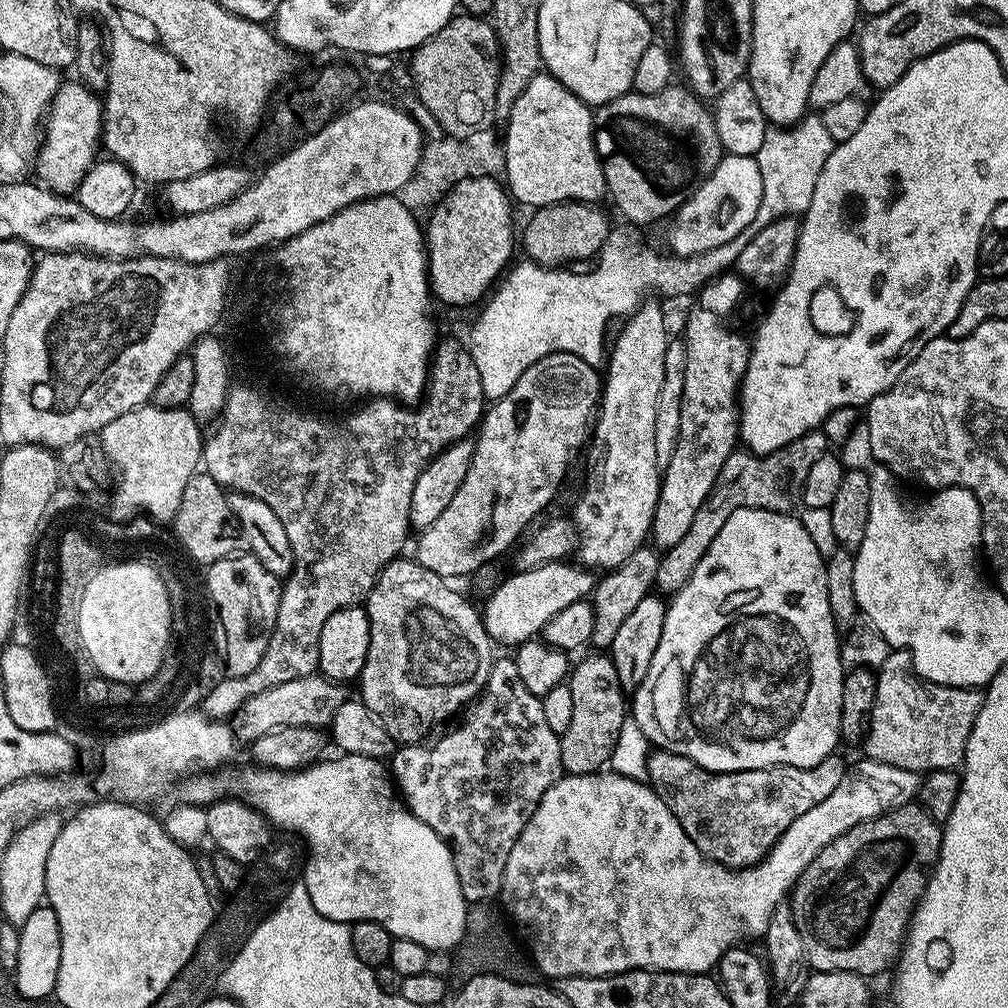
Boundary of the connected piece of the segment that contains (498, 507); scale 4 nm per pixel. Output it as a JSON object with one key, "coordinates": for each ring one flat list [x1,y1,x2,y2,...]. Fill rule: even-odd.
{"coordinates":[[551,353,526,369,513,389,485,411,478,425,480,437,474,440,476,449,470,470,466,470,466,478,462,486,458,486,458,494,454,494,450,506,442,510,434,526,419,533,420,541,414,553,416,563,426,566,426,570,434,574,453,578,476,572,495,556,502,555,508,547,511,549,533,523,531,520,551,502,556,487,568,472,568,459,572,452,578,451,583,444,585,447,594,420,593,413,597,411,601,396,601,373,572,353]]}

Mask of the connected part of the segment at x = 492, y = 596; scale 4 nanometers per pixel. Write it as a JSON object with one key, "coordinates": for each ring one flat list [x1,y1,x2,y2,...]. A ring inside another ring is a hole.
{"coordinates":[[572,562,543,564,534,570,513,571,512,576,506,577,489,594,484,608,482,604,484,629,489,637,497,645,525,644,528,640,539,637,543,633,546,622,550,622,550,618,554,618,558,610,570,606,570,602,578,602,591,597,594,587,593,573,583,566,573,564]]}

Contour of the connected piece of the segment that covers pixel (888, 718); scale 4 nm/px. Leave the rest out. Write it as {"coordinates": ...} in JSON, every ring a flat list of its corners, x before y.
{"coordinates":[[907,650,889,651,886,662,876,672,876,697,870,718,868,739,862,745,863,755,869,760,886,762,902,770,921,774,937,772,943,768,959,769,964,763,966,742,970,730,982,710,984,692,980,688,953,688,950,684,935,684,917,676,912,666,912,654]]}

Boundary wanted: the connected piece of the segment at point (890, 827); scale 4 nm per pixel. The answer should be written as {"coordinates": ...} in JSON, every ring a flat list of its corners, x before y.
{"coordinates":[[911,803,862,822,827,844,818,858,806,866,790,893,794,925,805,943,809,967,818,972,857,972,865,978,887,973,904,947,908,922,940,857,943,837,937,820,924,808]]}

